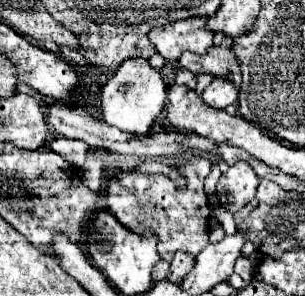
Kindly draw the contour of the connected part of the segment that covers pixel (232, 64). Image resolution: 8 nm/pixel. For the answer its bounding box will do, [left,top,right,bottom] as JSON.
[179,37,241,89]

